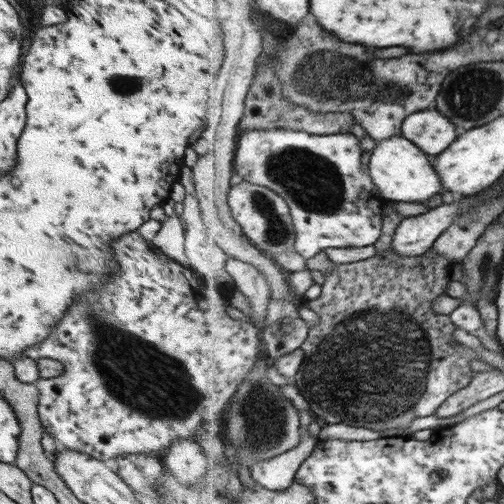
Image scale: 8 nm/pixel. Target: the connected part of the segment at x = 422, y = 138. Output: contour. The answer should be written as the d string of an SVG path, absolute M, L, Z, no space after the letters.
M437 110L417 112L404 120L402 135L427 154L441 154L457 140L455 124Z

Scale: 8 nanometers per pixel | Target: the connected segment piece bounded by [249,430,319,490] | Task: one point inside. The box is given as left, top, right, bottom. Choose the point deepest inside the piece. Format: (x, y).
(278, 473)

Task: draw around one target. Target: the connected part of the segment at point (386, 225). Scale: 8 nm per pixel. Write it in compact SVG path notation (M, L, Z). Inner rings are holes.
M393 201L386 202L386 204L382 208L383 236L374 244L376 254L368 259L336 265L332 271L323 272L324 283L322 284L321 298L310 300L307 304L307 307L319 316L319 322L310 326L307 337L302 341L305 360L303 360L301 368L299 368L297 374L294 376L293 382L309 403L311 412L322 424L339 424L339 422L345 422L345 424L351 424L351 426L355 427L365 426L365 428L371 428L373 426L375 430L381 431L395 427L406 427L415 419L435 415L451 395L454 395L457 390L469 386L469 383L477 374L473 371L471 362L473 360L480 360L479 354L473 348L469 348L469 346L463 344L456 345L455 338L453 338L453 332L455 332L456 328L455 324L451 322L449 315L437 314L437 311L433 310L433 303L442 294L447 292L447 288L451 284L453 262L446 256L433 251L433 248L425 254L416 257L397 254L393 250L393 247L391 247L391 239L397 233L397 228L401 225L404 216L398 213L398 210L395 210L396 205Z

